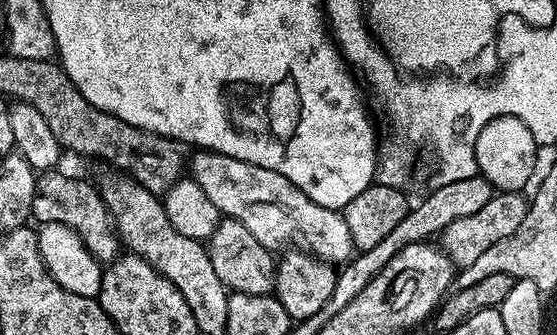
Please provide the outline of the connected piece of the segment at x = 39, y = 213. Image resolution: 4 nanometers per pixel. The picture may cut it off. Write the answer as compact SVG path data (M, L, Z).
M51 169L38 175L38 188L35 196L32 197L33 222L38 225L44 223L68 225L68 229L72 229L82 238L88 253L92 253L92 257L96 257L99 263L103 265L113 263L120 255L120 240L117 231L114 230L114 221L111 219L108 209L102 200L101 190L95 184L93 187L86 179L77 179L74 175L61 175L60 172L61 170Z

